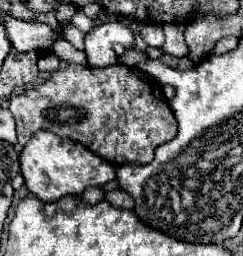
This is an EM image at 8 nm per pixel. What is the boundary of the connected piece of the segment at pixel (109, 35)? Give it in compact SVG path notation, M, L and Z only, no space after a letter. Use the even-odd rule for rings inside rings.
M103 23L85 33L85 55L89 67L109 67L118 63L117 54L113 52L115 43L129 49L133 45L133 31L121 23Z

